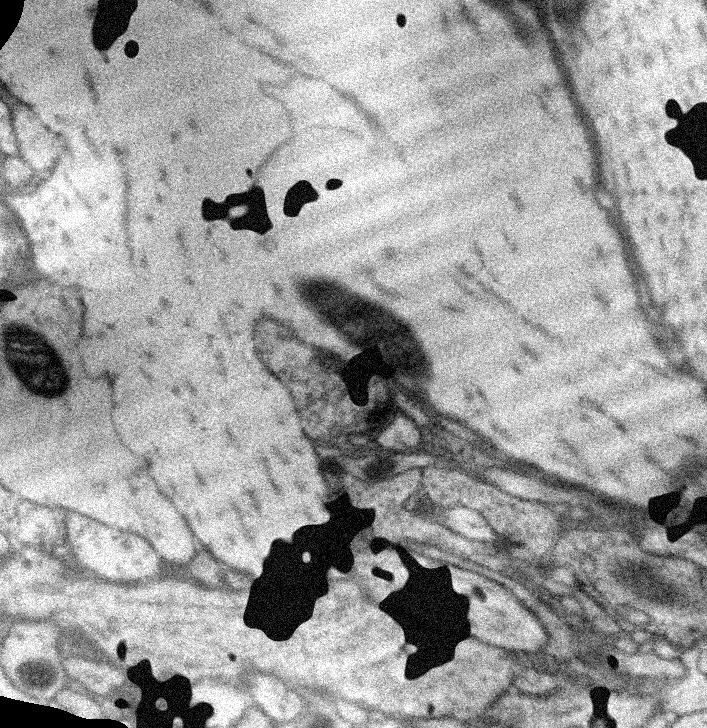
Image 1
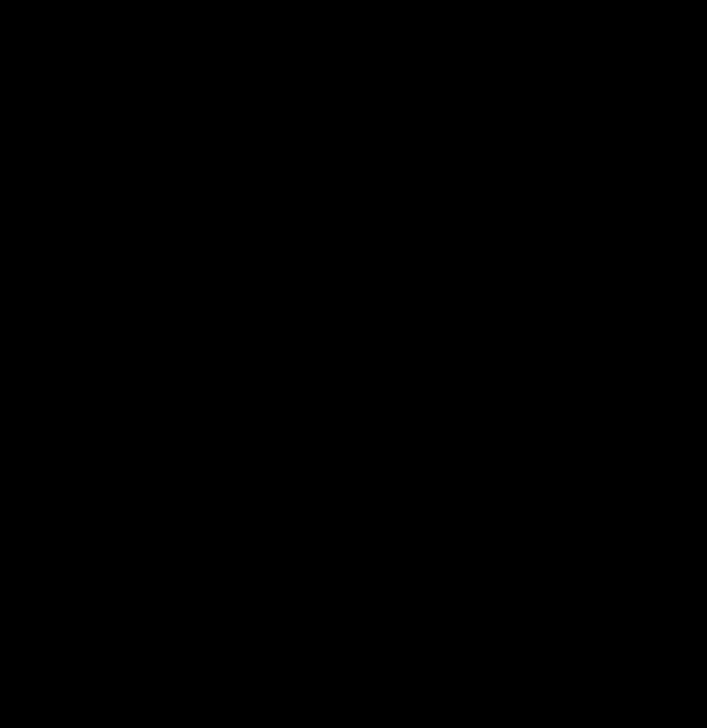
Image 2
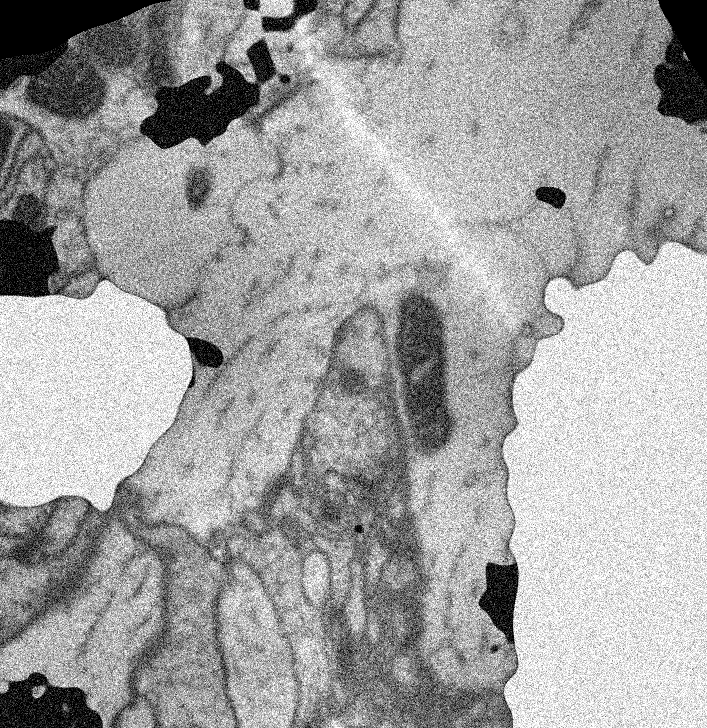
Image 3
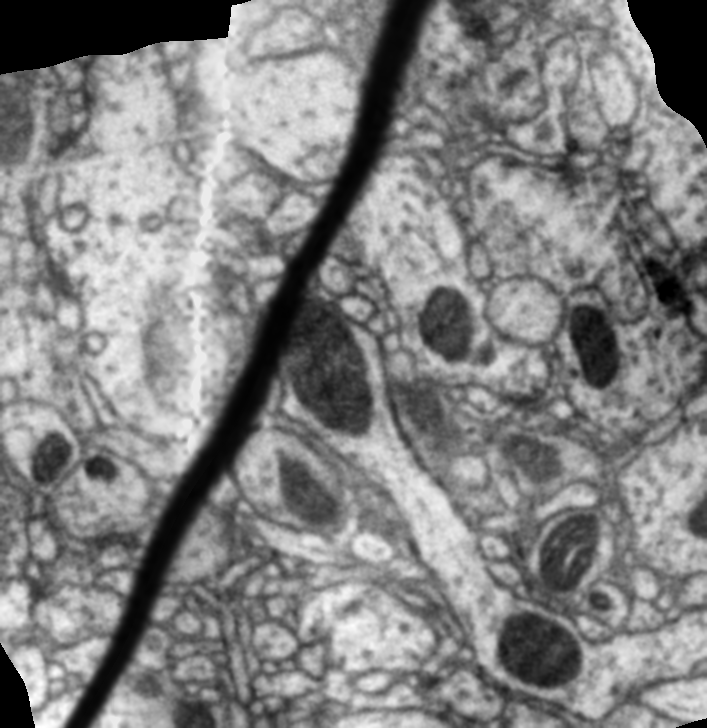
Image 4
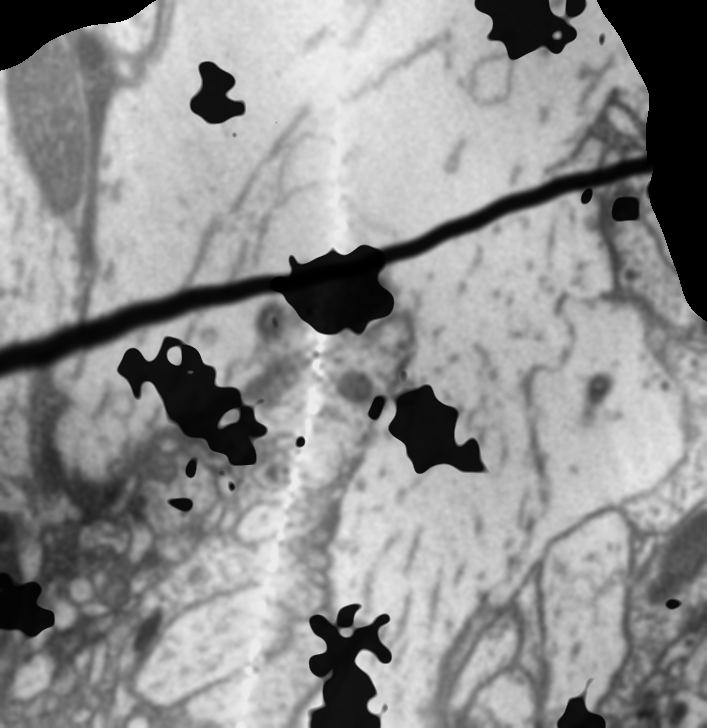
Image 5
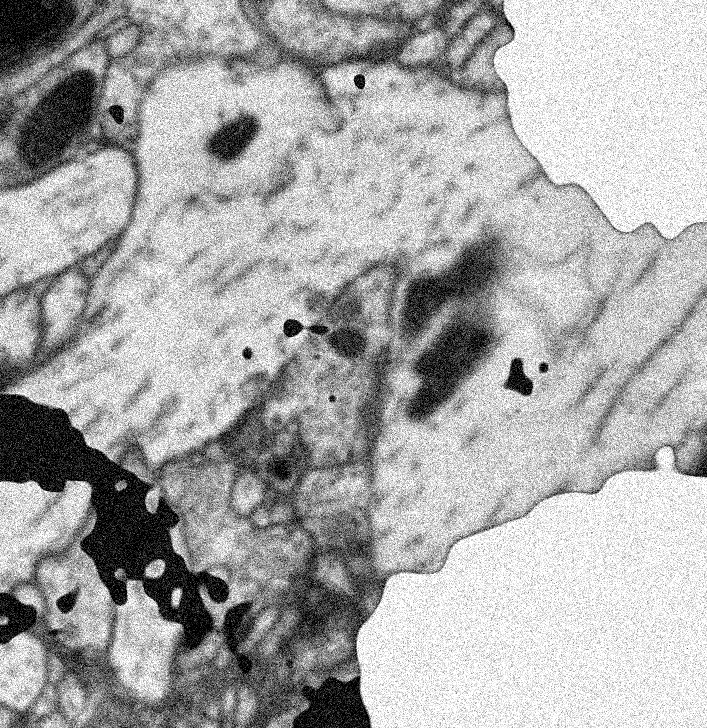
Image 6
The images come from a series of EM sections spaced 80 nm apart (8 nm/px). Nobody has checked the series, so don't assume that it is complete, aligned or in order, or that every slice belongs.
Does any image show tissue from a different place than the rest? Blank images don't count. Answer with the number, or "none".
4

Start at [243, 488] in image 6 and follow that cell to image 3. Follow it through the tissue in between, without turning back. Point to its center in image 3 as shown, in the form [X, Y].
[316, 581]

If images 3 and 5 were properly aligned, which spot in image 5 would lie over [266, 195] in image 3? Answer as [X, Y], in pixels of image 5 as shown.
[556, 331]

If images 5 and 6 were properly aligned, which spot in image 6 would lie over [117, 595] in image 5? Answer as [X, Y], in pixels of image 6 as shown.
[225, 657]

